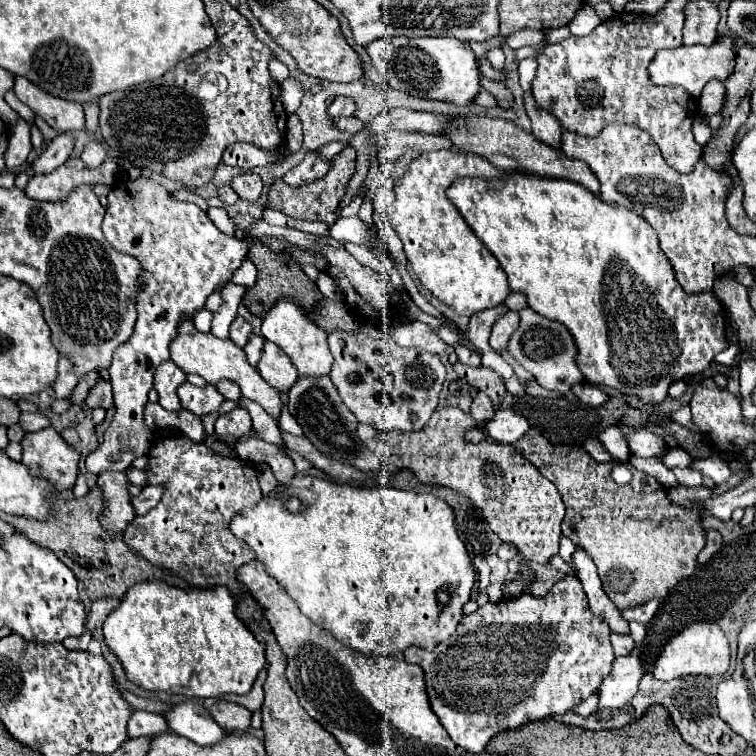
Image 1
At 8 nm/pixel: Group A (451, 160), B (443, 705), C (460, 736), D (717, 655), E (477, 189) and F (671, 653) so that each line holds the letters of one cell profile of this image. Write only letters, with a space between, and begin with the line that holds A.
A
B C
D F
E

